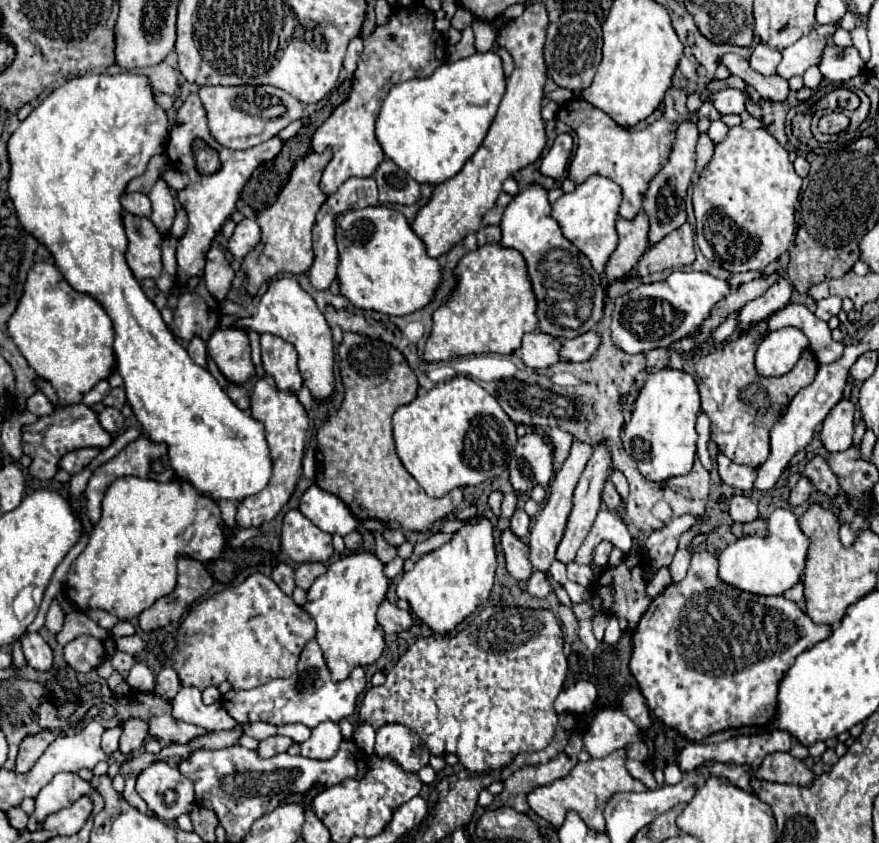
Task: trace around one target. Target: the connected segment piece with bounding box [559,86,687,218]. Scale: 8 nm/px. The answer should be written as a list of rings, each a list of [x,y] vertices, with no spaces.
[[[671,86],[663,98],[663,114],[653,124],[649,124],[639,132],[631,132],[619,126],[611,116],[607,116],[605,112],[601,112],[583,98],[573,98],[565,102],[559,110],[559,120],[567,122],[567,126],[577,134],[577,152],[573,154],[569,164],[569,178],[577,184],[585,182],[593,174],[615,180],[623,188],[623,204],[619,214],[623,218],[635,218],[637,212],[641,210],[641,200],[653,174],[657,174],[657,170],[665,162],[661,138],[669,138],[675,126],[679,124],[677,110],[681,110],[685,98],[687,94],[683,88]]]

